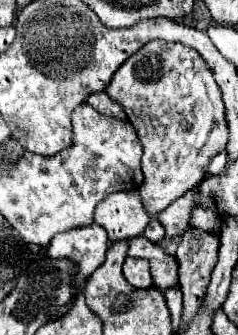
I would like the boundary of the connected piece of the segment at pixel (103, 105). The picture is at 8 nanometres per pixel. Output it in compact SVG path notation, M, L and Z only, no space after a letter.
M96 92L96 94L92 94L86 102L90 102L90 106L92 106L94 110L98 110L100 114L122 118L122 108L120 108L120 104L114 102L106 92Z

